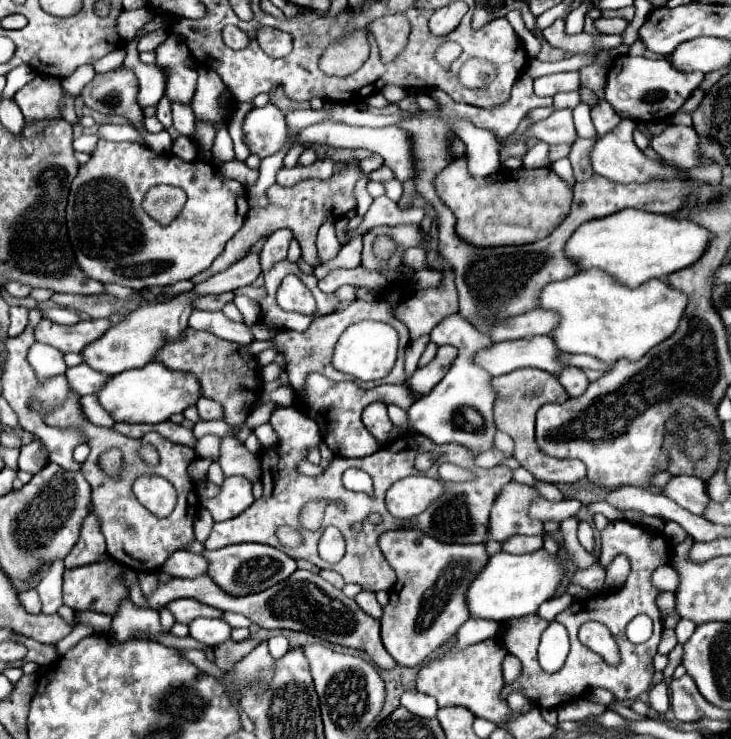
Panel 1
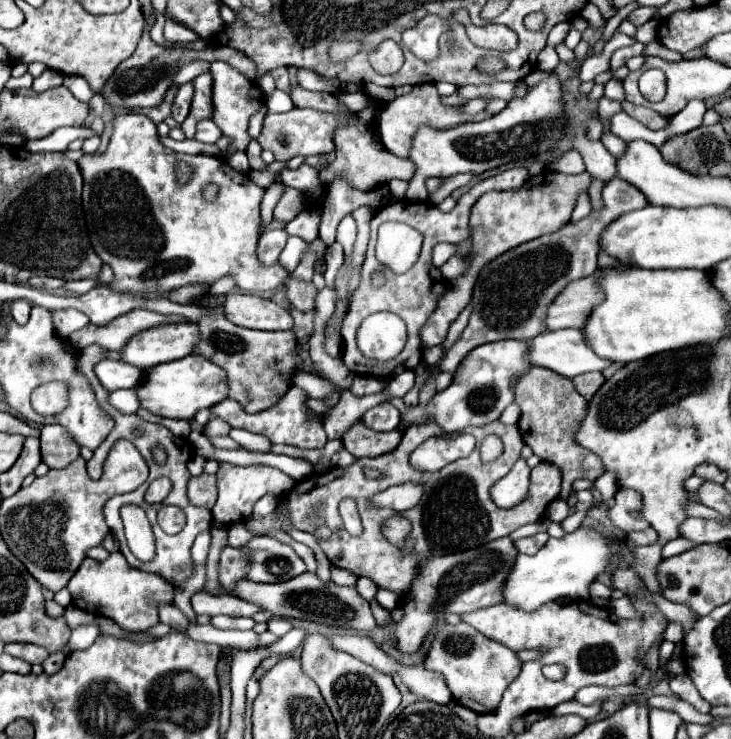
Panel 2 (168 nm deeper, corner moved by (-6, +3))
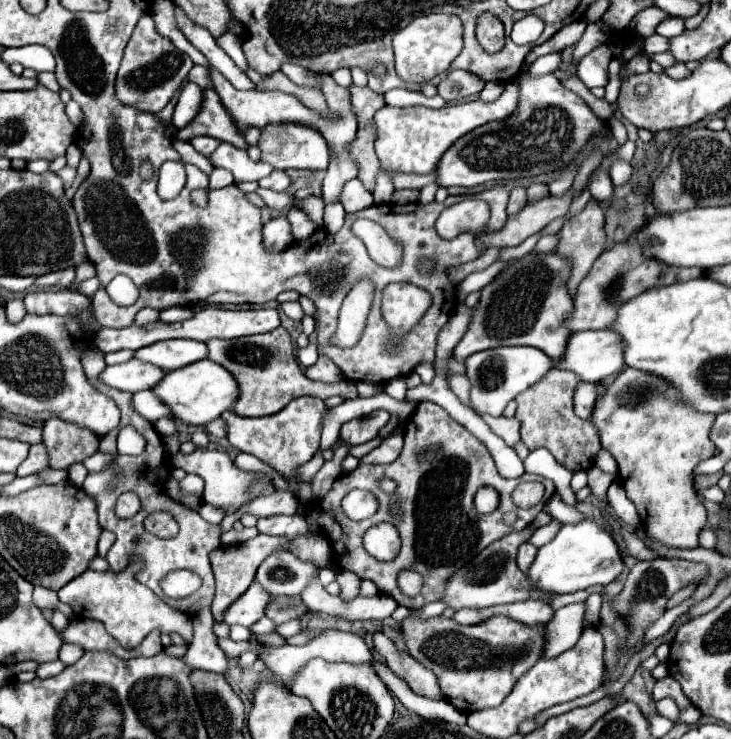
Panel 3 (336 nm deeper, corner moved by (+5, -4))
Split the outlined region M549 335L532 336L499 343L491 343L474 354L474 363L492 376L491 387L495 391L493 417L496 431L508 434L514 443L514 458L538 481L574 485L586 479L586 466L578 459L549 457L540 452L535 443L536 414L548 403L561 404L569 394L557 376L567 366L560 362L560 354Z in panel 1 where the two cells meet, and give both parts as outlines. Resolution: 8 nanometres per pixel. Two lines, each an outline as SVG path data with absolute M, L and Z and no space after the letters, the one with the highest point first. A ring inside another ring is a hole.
M540 335L491 343L491 346L478 350L473 360L492 377L519 368L546 370L558 376L567 367L560 362L561 353L549 335Z
M519 368L502 376L492 377L491 387L495 391L493 417L496 431L508 434L514 443L514 458L526 468L538 481L574 485L586 479L586 466L578 459L560 459L549 457L540 452L535 443L536 414L541 406L548 403L561 404L569 398L559 379L546 370Z

